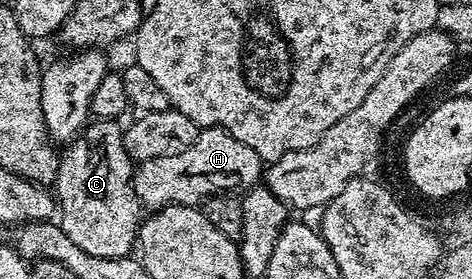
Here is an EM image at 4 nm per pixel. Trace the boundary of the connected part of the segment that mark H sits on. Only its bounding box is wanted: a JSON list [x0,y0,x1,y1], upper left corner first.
[133,126,265,207]

